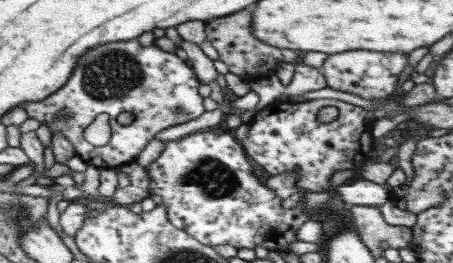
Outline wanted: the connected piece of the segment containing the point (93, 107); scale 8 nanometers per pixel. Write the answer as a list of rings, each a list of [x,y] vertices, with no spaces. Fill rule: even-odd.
[[[128,40],[128,42],[110,42],[98,48],[90,48],[88,52],[84,52],[84,56],[80,56],[78,64],[74,67],[74,72],[70,76],[70,80],[64,84],[58,92],[54,92],[52,96],[48,96],[46,100],[36,100],[36,102],[24,103],[24,110],[28,113],[28,118],[33,118],[39,123],[43,123],[49,130],[51,135],[54,132],[60,133],[64,128],[64,122],[58,122],[54,116],[72,114],[75,120],[75,126],[72,132],[64,134],[66,140],[70,142],[74,153],[88,165],[102,168],[120,168],[122,165],[130,164],[136,160],[142,150],[152,140],[155,140],[156,134],[166,130],[171,126],[178,126],[196,120],[205,110],[203,98],[198,92],[200,86],[199,78],[194,72],[194,68],[181,53],[166,52],[157,44],[150,46],[142,46],[138,40]],[[182,108],[182,113],[175,113],[175,110]],[[123,112],[130,112],[134,116],[132,124],[122,126],[117,122],[118,115]],[[100,115],[109,117],[111,127],[111,138],[105,146],[92,146],[84,139],[84,130],[96,120]]]

